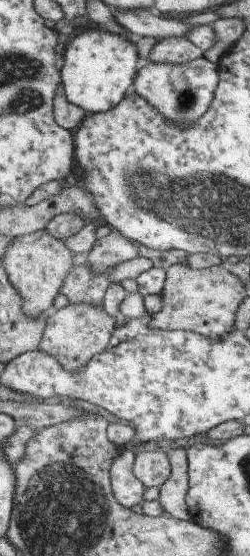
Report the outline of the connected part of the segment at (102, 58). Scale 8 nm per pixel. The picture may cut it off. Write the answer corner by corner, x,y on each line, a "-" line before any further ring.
93,25
75,36
69,47
63,50
63,90
71,103
82,107
88,114
108,112
132,91
142,63
135,37
127,34
132,37
127,38

